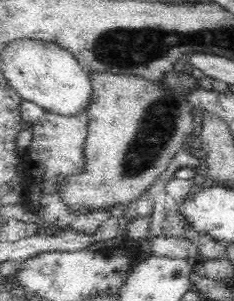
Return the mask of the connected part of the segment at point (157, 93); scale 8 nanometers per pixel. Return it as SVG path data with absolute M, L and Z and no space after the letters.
M177 70L163 73L157 81L136 73L91 72L88 76L93 94L91 104L85 109L89 117L89 134L85 142L87 172L69 178L61 188L61 195L73 208L109 210L111 206L126 205L141 196L167 170L171 158L190 147L195 122L189 94L199 89L199 80L190 71Z

